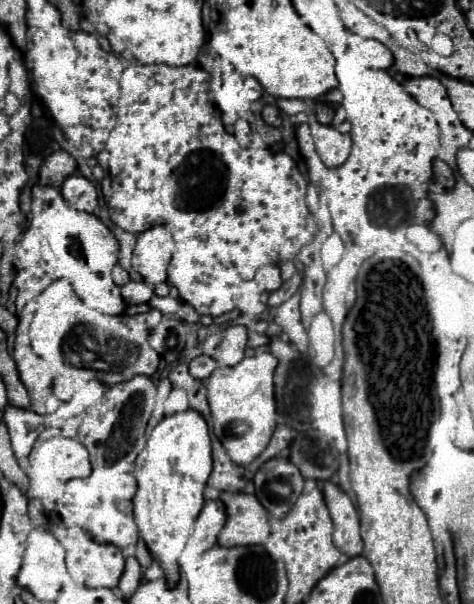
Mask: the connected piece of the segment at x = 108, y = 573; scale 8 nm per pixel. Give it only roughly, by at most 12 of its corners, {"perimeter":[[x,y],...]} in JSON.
{"perimeter":[[56,527],[70,573],[116,587],[124,555],[80,527]]}

